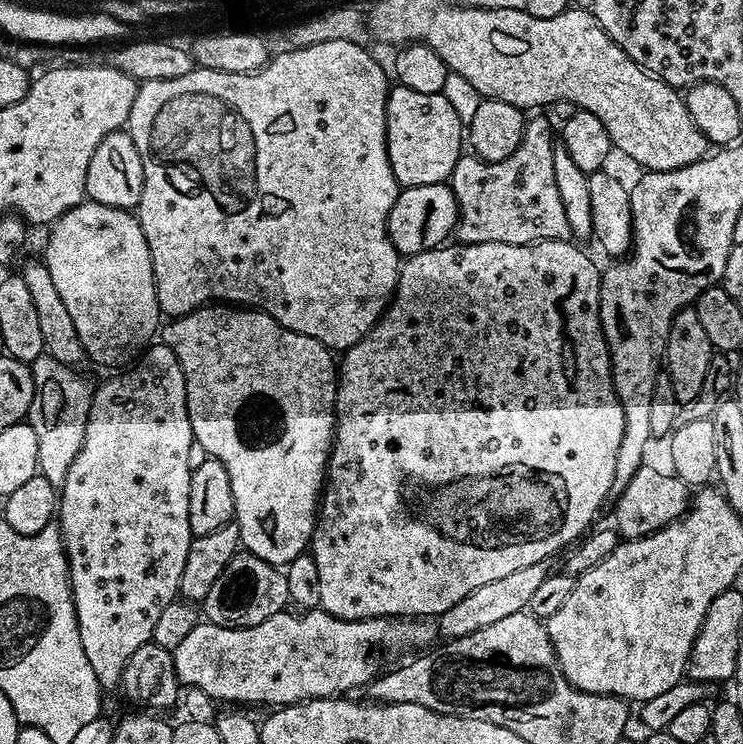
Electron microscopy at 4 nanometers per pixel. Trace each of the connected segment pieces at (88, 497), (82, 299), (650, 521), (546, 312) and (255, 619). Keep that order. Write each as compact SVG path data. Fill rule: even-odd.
M162 342L153 343L140 358L141 360L133 368L125 367L120 370L125 370L125 372L110 377L100 389L97 387L93 391L84 427L82 446L78 450L78 454L74 454L74 462L70 462L70 470L66 470L58 488L58 527L64 543L64 553L68 559L66 578L72 587L72 601L76 607L76 617L78 618L78 634L82 642L82 650L86 650L86 659L90 661L90 667L93 668L100 687L104 690L119 689L122 670L126 670L126 662L130 662L130 654L134 654L134 650L138 650L138 646L151 641L154 626L157 624L162 610L177 599L182 582L182 569L186 566L186 553L190 551L190 542L193 538L190 530L190 478L194 467L194 459L192 460L194 441L186 406L186 386L184 385L182 366L178 362L174 350L170 350Z
M85 202L71 208L65 216L60 216L56 223L51 225L49 232L52 233L48 236L42 263L50 270L50 278L54 278L54 290L58 290L66 311L70 313L70 319L74 321L74 327L78 329L78 338L82 342L87 359L97 360L100 364L123 365L123 360L131 352L139 353L153 339L151 336L155 332L157 335L158 325L162 320L162 313L156 301L150 246L142 234L139 219L123 208Z
M646 462L636 471L634 478L630 478L630 482L626 482L626 490L619 492L615 499L616 521L614 521L614 527L617 533L624 540L637 540L639 536L648 536L659 528L665 528L672 520L683 516L690 507L690 488L671 471L663 472L662 469L655 468L652 462Z
M497 238L494 242L483 240L480 244L452 242L447 246L431 248L407 257L400 265L400 277L396 283L396 293L379 322L369 330L357 344L343 353L344 361L338 364L338 383L336 385L336 435L332 442L332 450L328 457L326 483L322 489L322 499L318 505L316 528L312 531L310 554L314 558L314 566L318 566L318 594L320 608L329 612L334 618L343 620L369 620L375 616L389 618L439 618L450 606L462 602L470 590L478 590L478 586L487 586L490 582L498 582L506 574L514 574L514 570L522 570L522 566L534 566L534 562L542 562L552 558L555 552L563 553L575 544L593 527L596 515L604 504L604 499L612 492L614 482L614 462L618 462L618 442L622 442L622 406L612 389L612 363L608 357L608 343L600 321L600 277L601 269L575 243L568 240L549 240L536 238L531 242L509 242Z
M244 550L226 562L226 570L218 574L210 594L202 601L202 616L207 623L223 628L249 628L285 611L289 604L287 575L277 565Z

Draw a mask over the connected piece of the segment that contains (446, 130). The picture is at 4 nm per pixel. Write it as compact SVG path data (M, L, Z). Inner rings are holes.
M393 87L387 93L386 130L388 157L394 178L401 188L430 186L451 181L452 171L466 144L466 124L442 92L422 94L419 90Z

